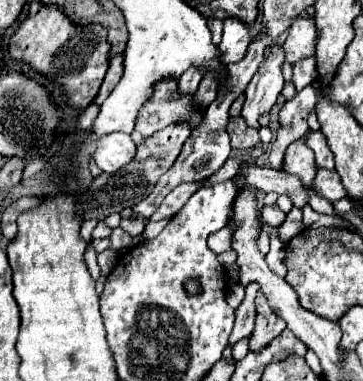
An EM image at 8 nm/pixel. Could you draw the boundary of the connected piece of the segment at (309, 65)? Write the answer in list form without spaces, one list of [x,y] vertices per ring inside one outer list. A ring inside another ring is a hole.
[[[308,57],[308,59],[302,59],[294,65],[294,87],[296,91],[302,91],[306,85],[312,85],[316,81],[316,61],[314,57]]]

